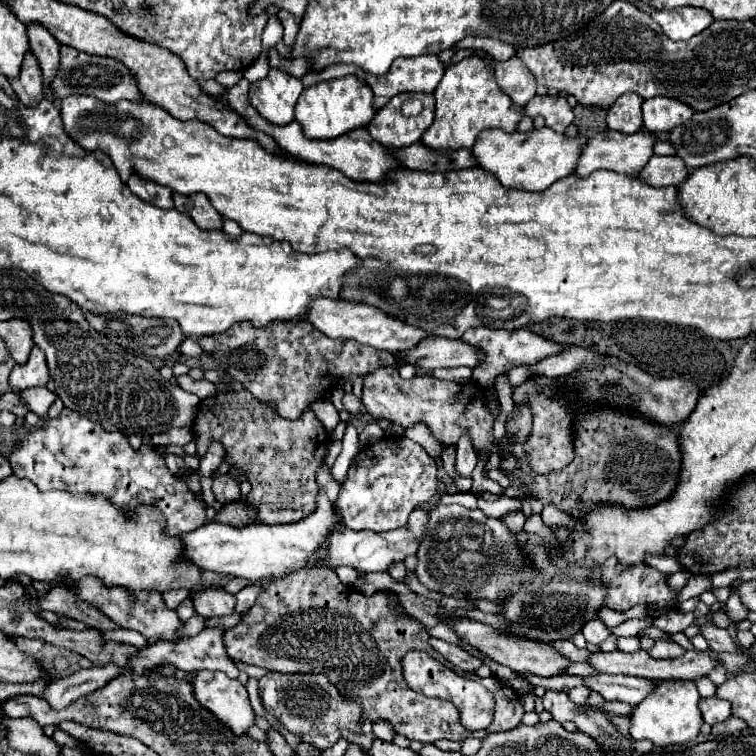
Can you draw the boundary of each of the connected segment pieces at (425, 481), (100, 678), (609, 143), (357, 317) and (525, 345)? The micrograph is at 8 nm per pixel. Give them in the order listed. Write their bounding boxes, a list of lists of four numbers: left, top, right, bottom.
[[338,435,436,529],[42,665,118,711],[574,131,668,177],[306,299,430,351],[460,327,566,387]]

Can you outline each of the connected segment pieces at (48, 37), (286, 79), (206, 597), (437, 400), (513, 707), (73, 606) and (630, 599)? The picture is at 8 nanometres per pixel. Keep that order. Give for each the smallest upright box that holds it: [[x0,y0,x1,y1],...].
[[26,23,60,99],[250,67,302,125],[194,585,236,617],[362,367,492,449],[476,677,524,739],[40,587,118,631],[600,557,678,611]]

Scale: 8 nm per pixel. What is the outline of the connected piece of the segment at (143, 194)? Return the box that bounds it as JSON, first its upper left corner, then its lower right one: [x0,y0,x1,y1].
[128,177,174,209]

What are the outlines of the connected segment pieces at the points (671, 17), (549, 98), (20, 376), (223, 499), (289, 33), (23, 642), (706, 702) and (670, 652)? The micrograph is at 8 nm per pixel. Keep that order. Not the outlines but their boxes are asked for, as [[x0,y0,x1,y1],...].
[[650,7,714,41],[524,95,574,133],[8,345,50,391],[212,473,242,503],[280,11,300,47],[16,637,46,655],[698,697,730,725],[648,641,684,659]]

